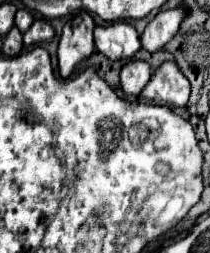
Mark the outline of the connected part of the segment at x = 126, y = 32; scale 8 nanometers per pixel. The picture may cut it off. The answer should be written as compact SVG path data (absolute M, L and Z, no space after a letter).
M116 22L110 26L96 26L94 44L110 60L128 60L140 50L140 36L134 26Z

